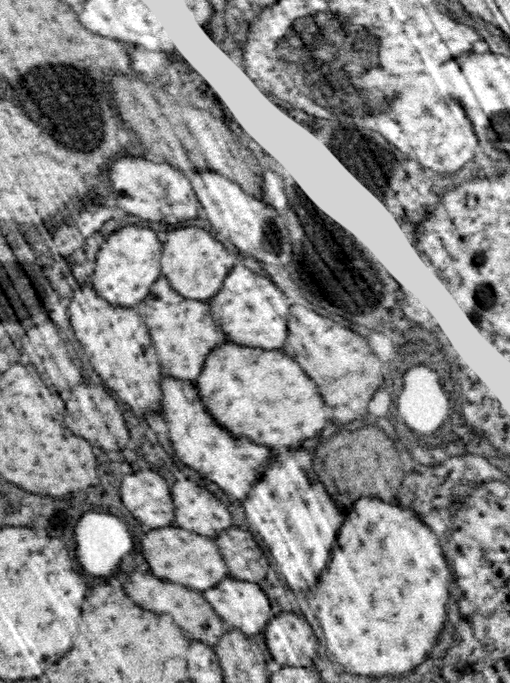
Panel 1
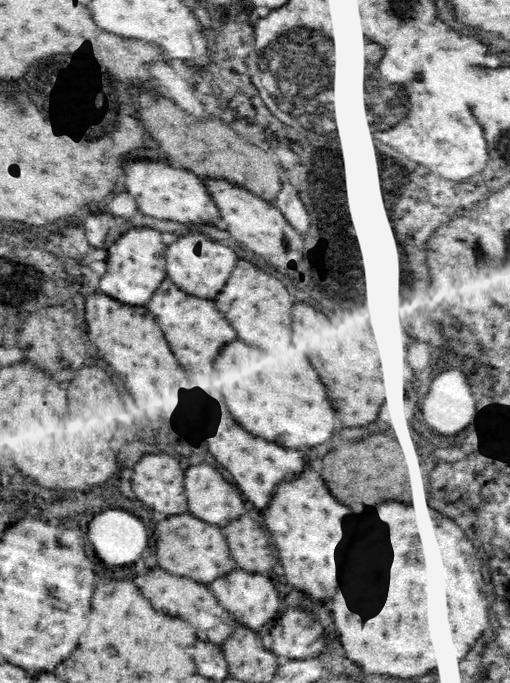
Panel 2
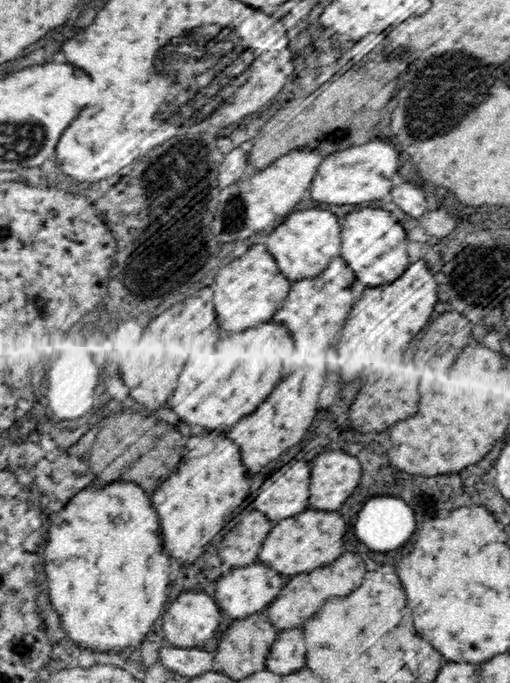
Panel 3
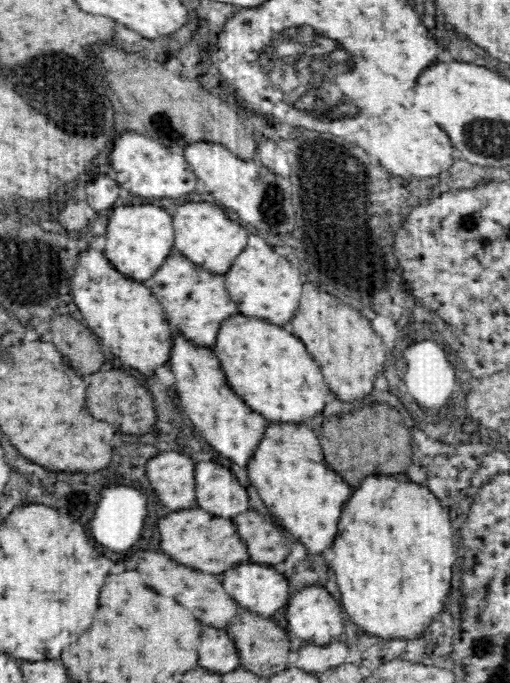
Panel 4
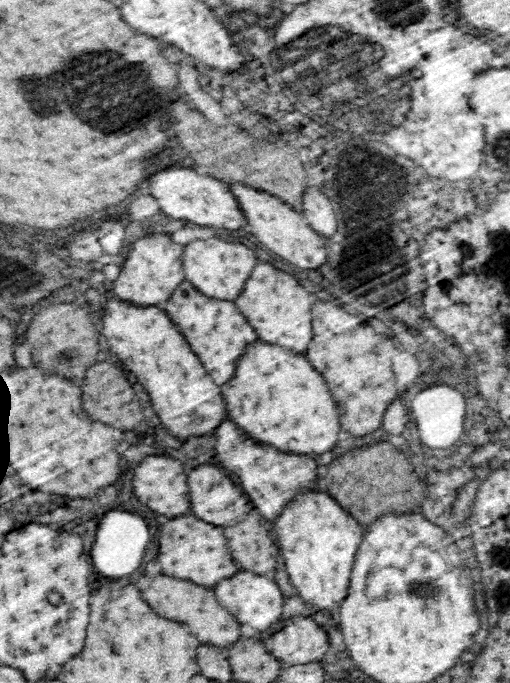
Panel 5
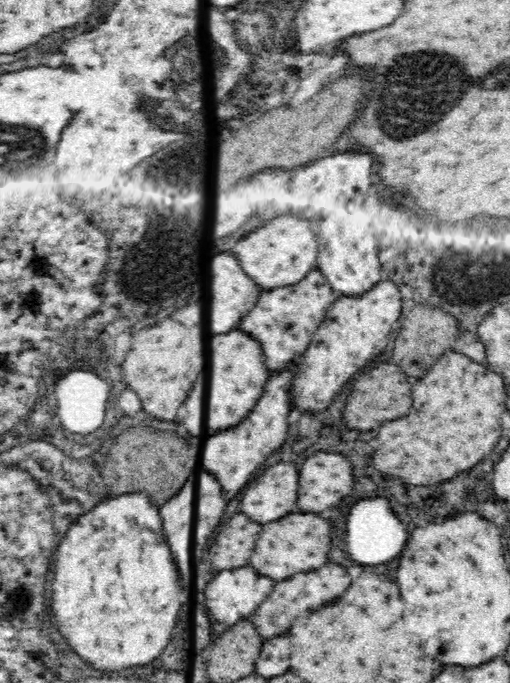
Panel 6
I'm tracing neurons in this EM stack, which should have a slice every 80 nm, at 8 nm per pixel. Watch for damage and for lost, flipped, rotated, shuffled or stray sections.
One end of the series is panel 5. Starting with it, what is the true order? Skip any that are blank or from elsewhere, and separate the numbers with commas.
5, 2, 6, 1, 3, 4

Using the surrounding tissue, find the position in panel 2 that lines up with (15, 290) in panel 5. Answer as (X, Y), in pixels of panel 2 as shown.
(5, 292)

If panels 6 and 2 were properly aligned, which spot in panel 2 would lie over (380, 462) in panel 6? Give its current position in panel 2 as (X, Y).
(109, 462)

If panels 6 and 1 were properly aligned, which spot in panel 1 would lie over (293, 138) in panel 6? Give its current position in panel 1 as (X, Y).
(194, 148)

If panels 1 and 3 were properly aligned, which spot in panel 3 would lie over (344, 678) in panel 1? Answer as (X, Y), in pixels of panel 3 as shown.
(139, 661)

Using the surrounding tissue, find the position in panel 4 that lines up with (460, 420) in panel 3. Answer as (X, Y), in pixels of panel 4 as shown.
(43, 421)

